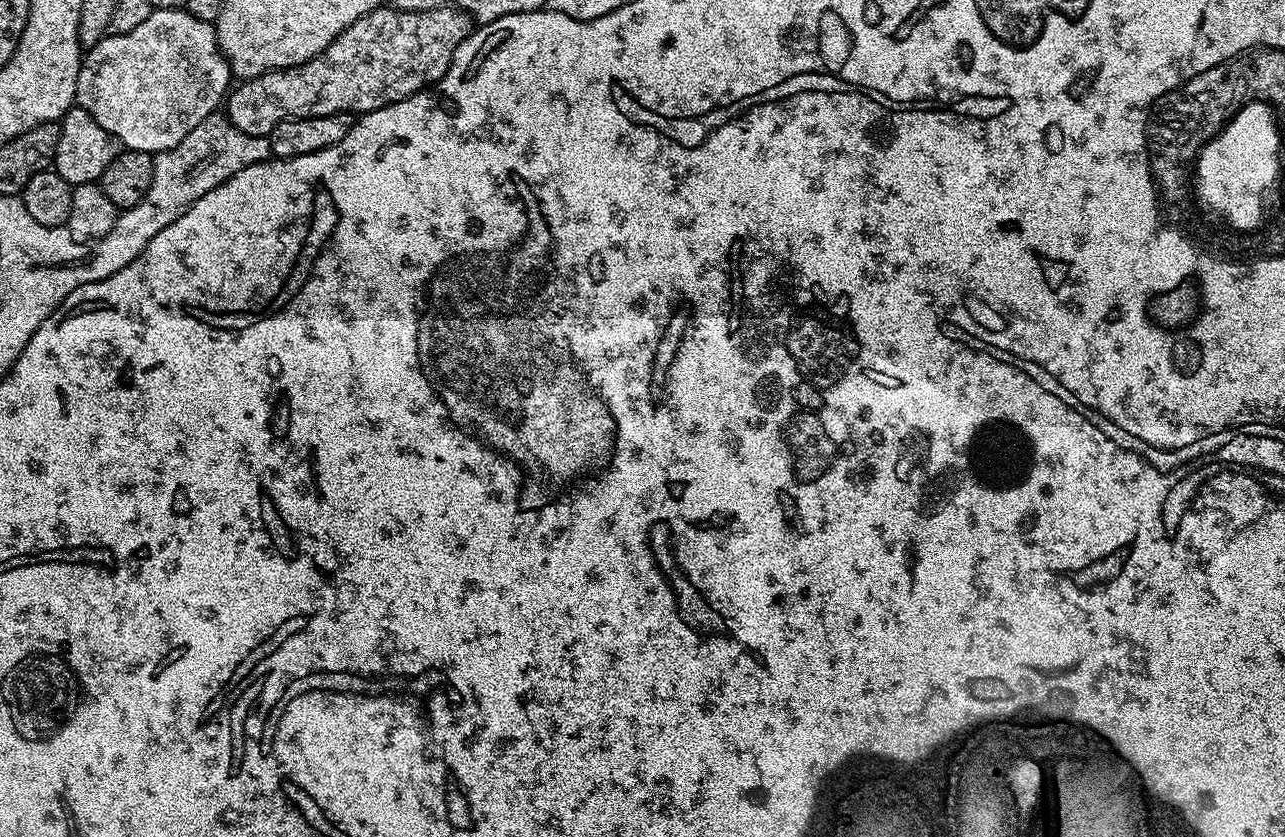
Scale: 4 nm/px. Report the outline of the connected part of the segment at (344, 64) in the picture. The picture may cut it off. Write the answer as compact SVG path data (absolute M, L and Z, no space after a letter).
M381 6L370 14L358 18L358 22L354 22L345 32L338 34L338 38L334 38L334 42L330 42L330 46L326 50L322 50L322 54L318 54L310 62L306 62L298 68L279 68L273 72L255 76L252 80L237 83L226 97L226 115L231 124L238 126L238 130L242 130L251 136L267 137L274 130L274 126L278 126L278 122L286 122L294 118L322 118L339 112L363 114L365 112L373 112L379 108L385 108L394 102L402 102L406 97L414 95L415 92L423 92L436 85L446 74L446 70L454 58L454 50L458 50L458 46L473 30L474 21L472 17L455 6L445 6L438 10L422 10L421 12L399 12L398 9L391 6Z

